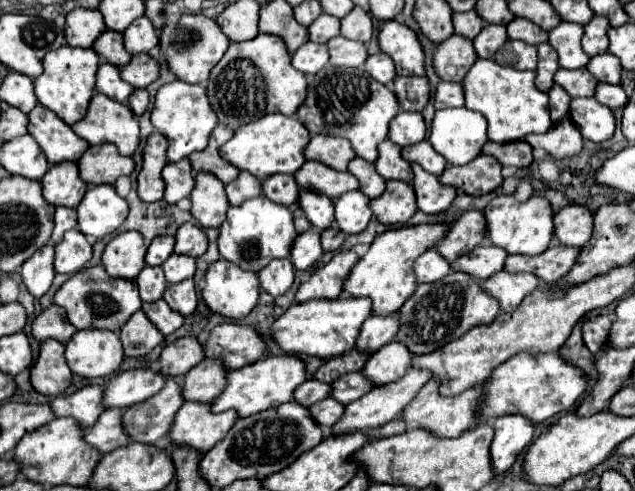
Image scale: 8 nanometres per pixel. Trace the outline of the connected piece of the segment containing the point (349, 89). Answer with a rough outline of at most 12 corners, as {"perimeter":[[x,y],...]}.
{"perimeter":[[365,68],[309,76],[297,118],[375,162],[399,112]]}

